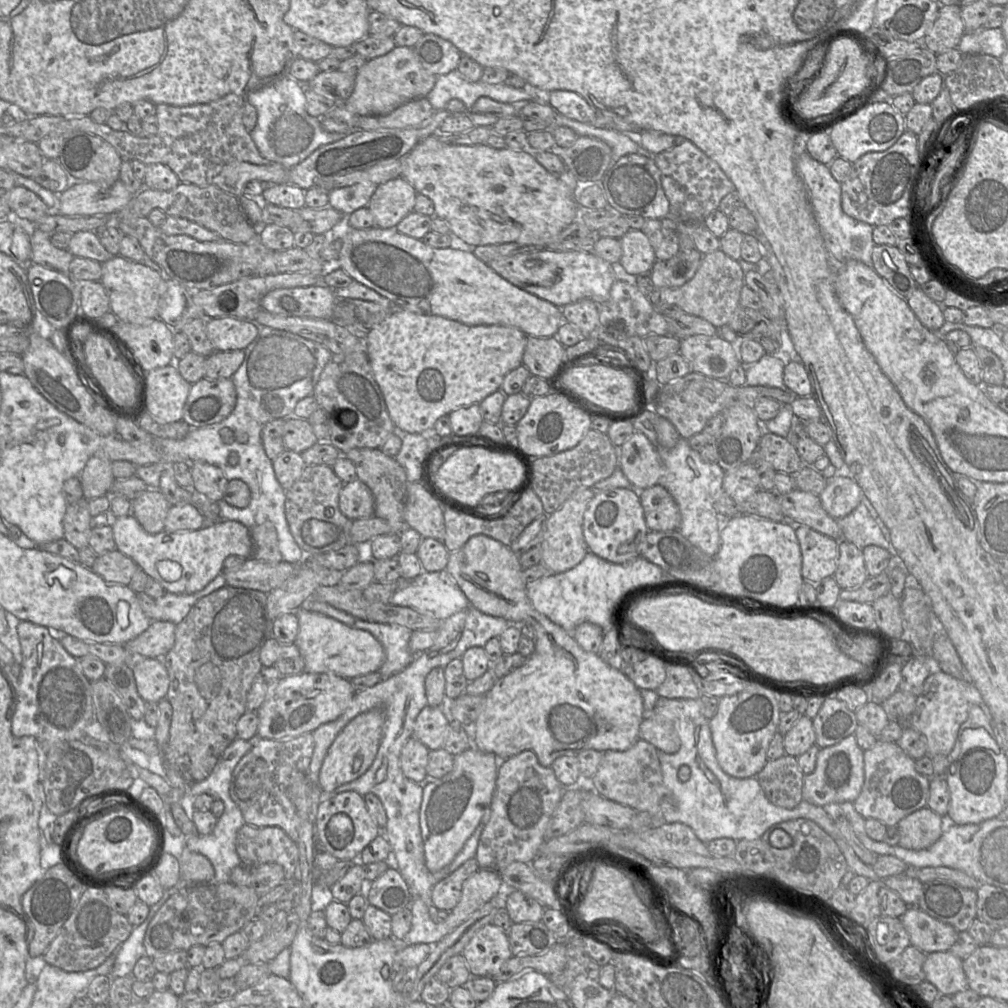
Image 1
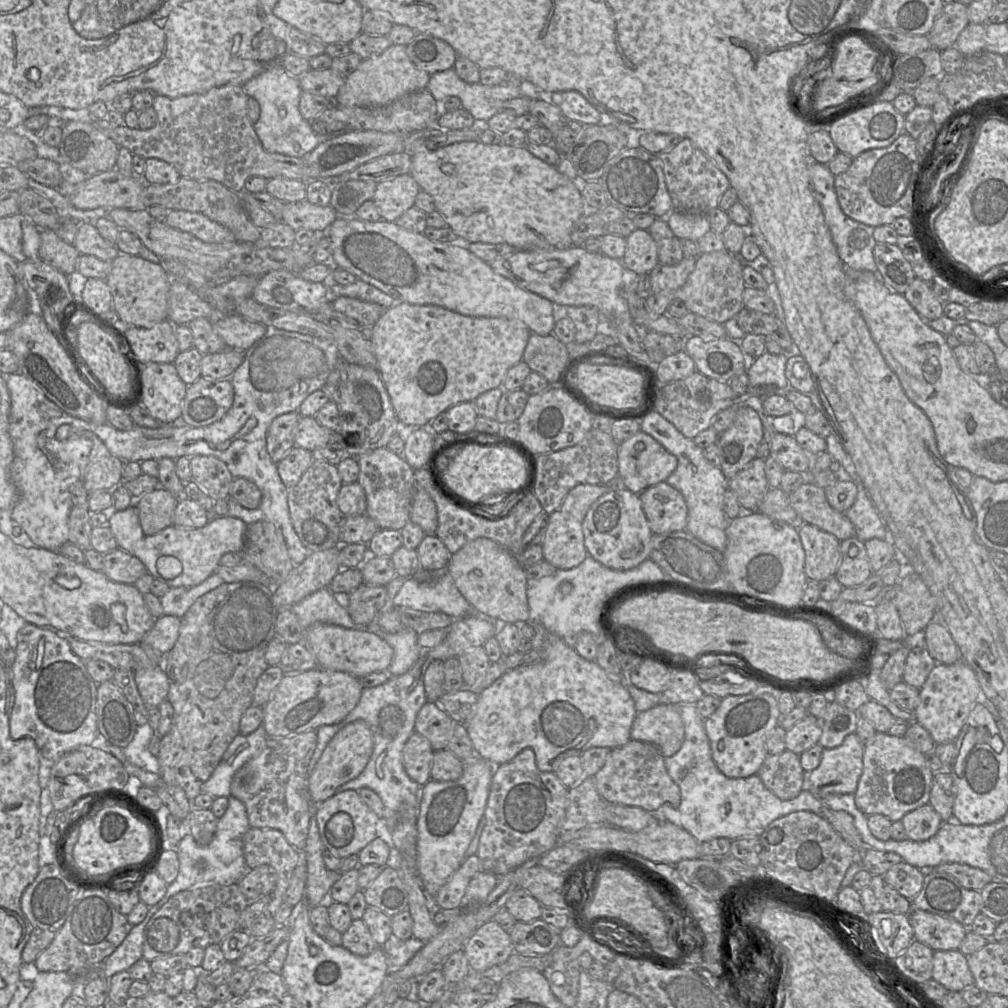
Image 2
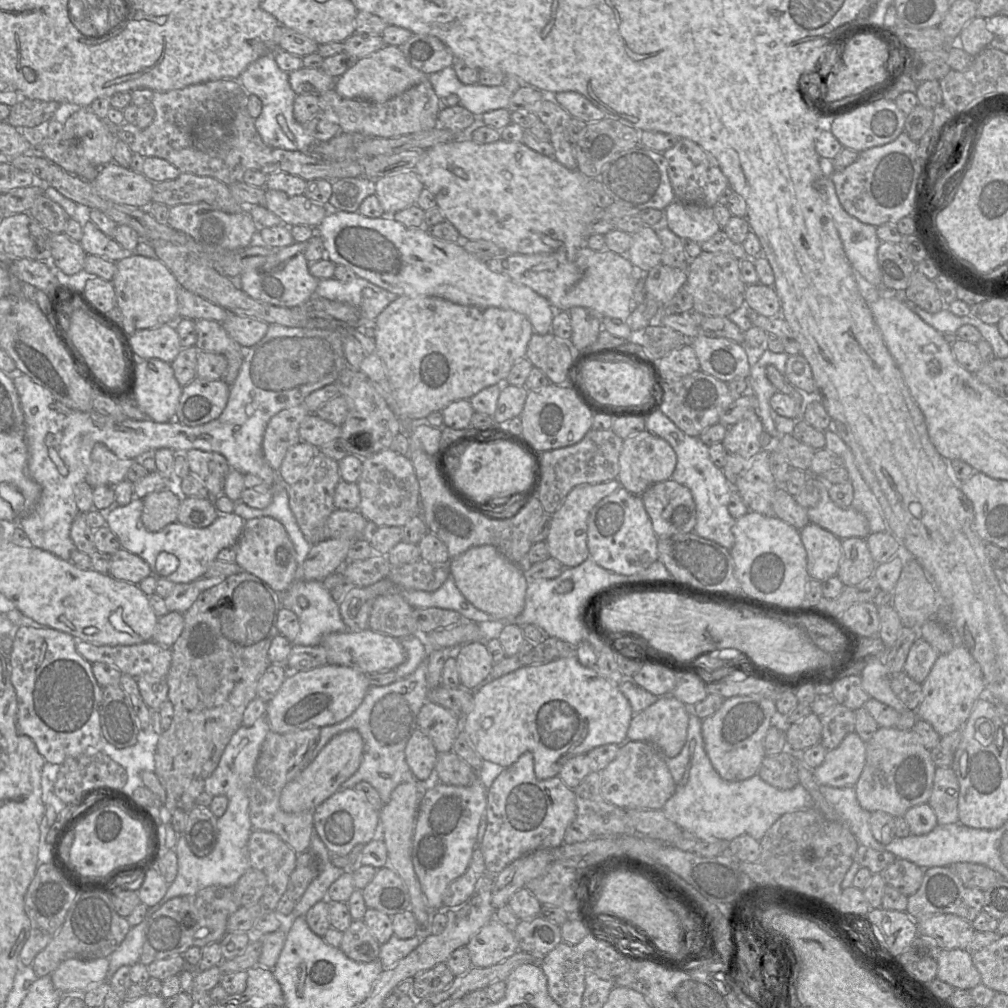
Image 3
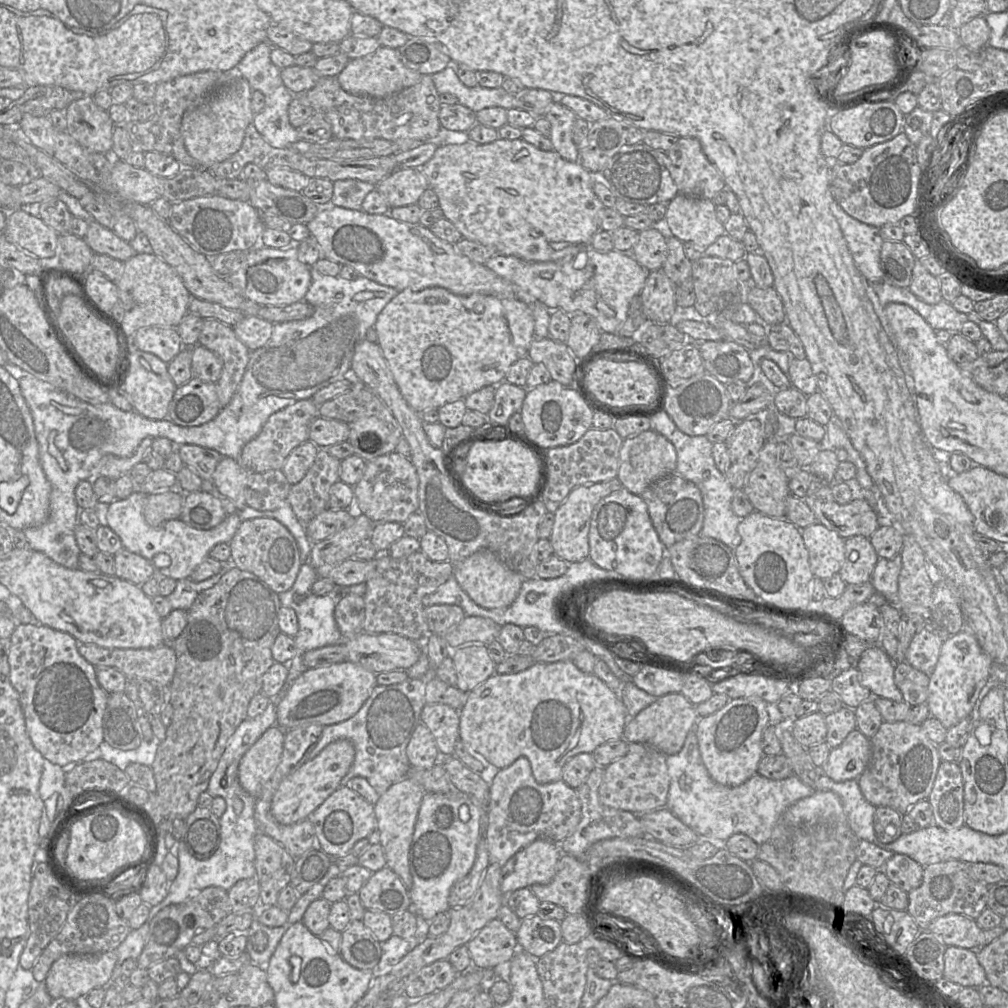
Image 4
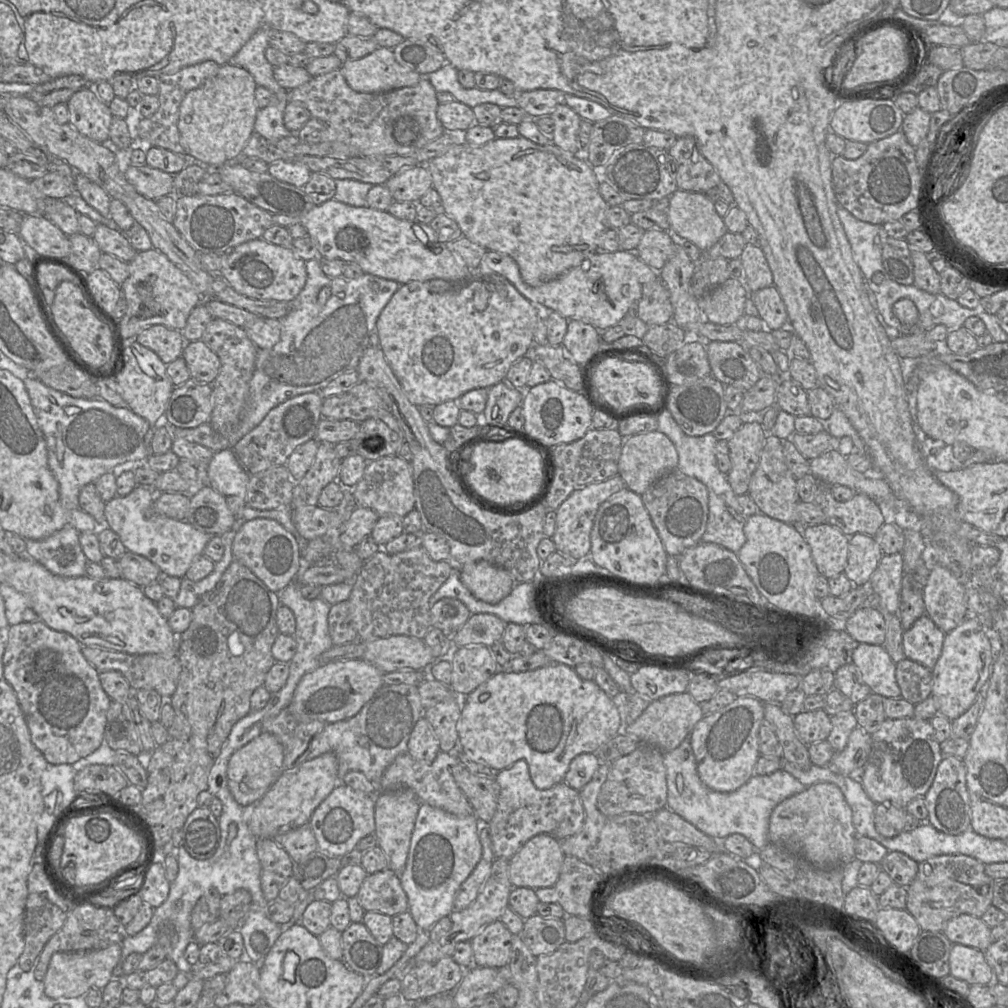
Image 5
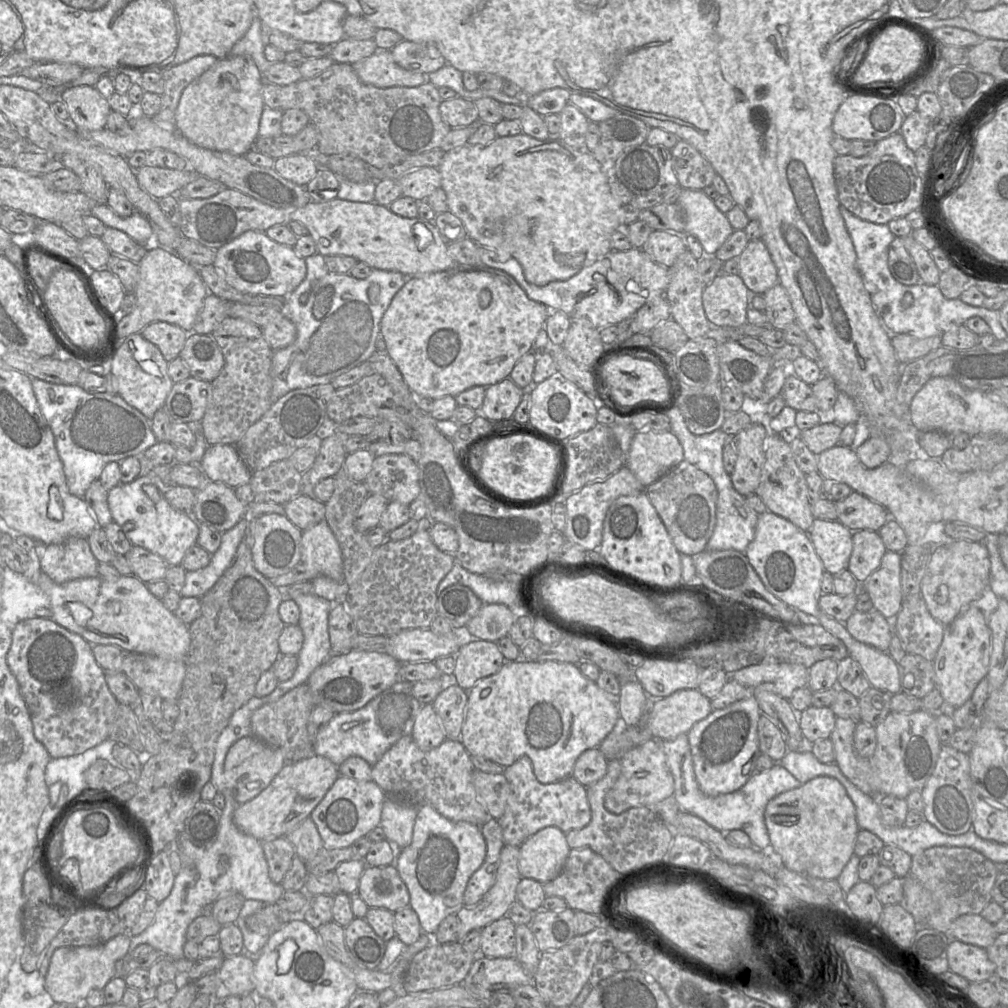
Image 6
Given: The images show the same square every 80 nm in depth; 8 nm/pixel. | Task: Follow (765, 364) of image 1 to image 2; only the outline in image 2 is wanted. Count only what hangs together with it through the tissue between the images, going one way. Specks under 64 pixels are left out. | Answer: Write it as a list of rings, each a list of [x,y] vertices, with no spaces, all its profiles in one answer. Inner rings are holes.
[[[765,351],[755,360],[746,362],[746,373],[748,376],[748,384],[750,387],[775,387],[774,394],[780,394],[785,397],[786,393],[793,390],[785,376],[787,358],[784,353],[772,354]]]

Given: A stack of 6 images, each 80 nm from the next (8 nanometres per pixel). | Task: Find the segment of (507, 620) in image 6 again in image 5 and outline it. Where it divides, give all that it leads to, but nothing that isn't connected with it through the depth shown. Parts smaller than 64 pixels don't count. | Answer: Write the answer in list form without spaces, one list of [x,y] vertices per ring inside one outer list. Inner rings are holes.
[[[490,613],[471,614],[468,620],[452,635],[454,647],[484,644],[490,647],[500,641],[507,623]]]

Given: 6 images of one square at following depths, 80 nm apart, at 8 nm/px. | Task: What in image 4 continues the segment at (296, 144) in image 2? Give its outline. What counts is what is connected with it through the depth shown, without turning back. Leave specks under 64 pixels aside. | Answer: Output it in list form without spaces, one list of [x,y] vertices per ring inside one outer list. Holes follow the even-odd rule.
[[[267,40],[259,43],[240,60],[236,66],[235,74],[246,79],[252,90],[262,92],[265,97],[264,108],[254,115],[253,119],[253,125],[257,131],[271,146],[286,148],[292,143],[301,140],[301,138],[298,129],[289,123],[288,107],[295,95],[284,85],[281,79],[281,69],[274,65],[270,59],[270,52],[273,47]]]

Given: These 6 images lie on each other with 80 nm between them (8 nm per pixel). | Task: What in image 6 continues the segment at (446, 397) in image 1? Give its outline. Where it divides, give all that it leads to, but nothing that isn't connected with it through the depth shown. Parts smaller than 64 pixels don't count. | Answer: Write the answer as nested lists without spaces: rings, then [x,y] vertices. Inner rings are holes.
[[[484,264],[456,265],[446,271],[418,274],[407,277],[405,284],[394,295],[389,307],[385,311],[380,322],[380,331],[384,336],[388,355],[396,364],[410,390],[416,396],[424,396],[431,399],[441,398],[447,395],[455,397],[461,392],[474,386],[488,387],[509,378],[514,366],[520,358],[526,353],[533,351],[534,341],[539,331],[544,328],[546,320],[551,312],[545,305],[530,299],[524,289],[512,276],[502,270]],[[483,289],[488,289],[492,294],[491,303],[486,308],[481,307],[479,304],[479,293]]]

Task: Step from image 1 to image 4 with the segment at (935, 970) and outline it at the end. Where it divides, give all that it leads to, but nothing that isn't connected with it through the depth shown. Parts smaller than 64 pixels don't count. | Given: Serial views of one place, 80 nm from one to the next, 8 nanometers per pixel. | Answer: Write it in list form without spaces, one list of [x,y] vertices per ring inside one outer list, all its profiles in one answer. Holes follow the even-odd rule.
[[[947,946],[944,953],[943,977],[962,987],[981,987],[987,983],[984,968],[979,963],[976,950]]]

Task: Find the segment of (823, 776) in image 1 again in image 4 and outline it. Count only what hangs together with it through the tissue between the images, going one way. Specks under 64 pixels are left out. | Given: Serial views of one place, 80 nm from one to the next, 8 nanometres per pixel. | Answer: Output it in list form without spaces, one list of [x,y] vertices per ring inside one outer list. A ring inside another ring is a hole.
[[[857,728],[845,740],[832,748],[819,770],[836,782],[858,779],[871,757],[871,742]]]

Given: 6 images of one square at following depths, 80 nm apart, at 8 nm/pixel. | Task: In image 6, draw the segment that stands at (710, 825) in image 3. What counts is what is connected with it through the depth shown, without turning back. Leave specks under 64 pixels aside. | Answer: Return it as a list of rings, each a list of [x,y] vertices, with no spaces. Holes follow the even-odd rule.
[[[682,733],[672,740],[663,740],[661,746],[674,779],[673,795],[680,810],[700,817],[721,832],[743,830],[751,839],[753,847],[761,851],[771,850],[771,842],[764,821],[765,807],[777,795],[801,785],[787,769],[775,763],[768,770],[754,773],[741,788],[734,792],[708,796],[700,790],[697,783],[687,733]]]

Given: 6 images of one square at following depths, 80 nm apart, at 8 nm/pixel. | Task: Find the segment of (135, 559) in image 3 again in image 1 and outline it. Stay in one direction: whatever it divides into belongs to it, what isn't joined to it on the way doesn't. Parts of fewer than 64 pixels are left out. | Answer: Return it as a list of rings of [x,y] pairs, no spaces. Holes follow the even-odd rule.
[[[117,549],[97,555],[91,569],[108,583],[128,585],[138,565]]]

